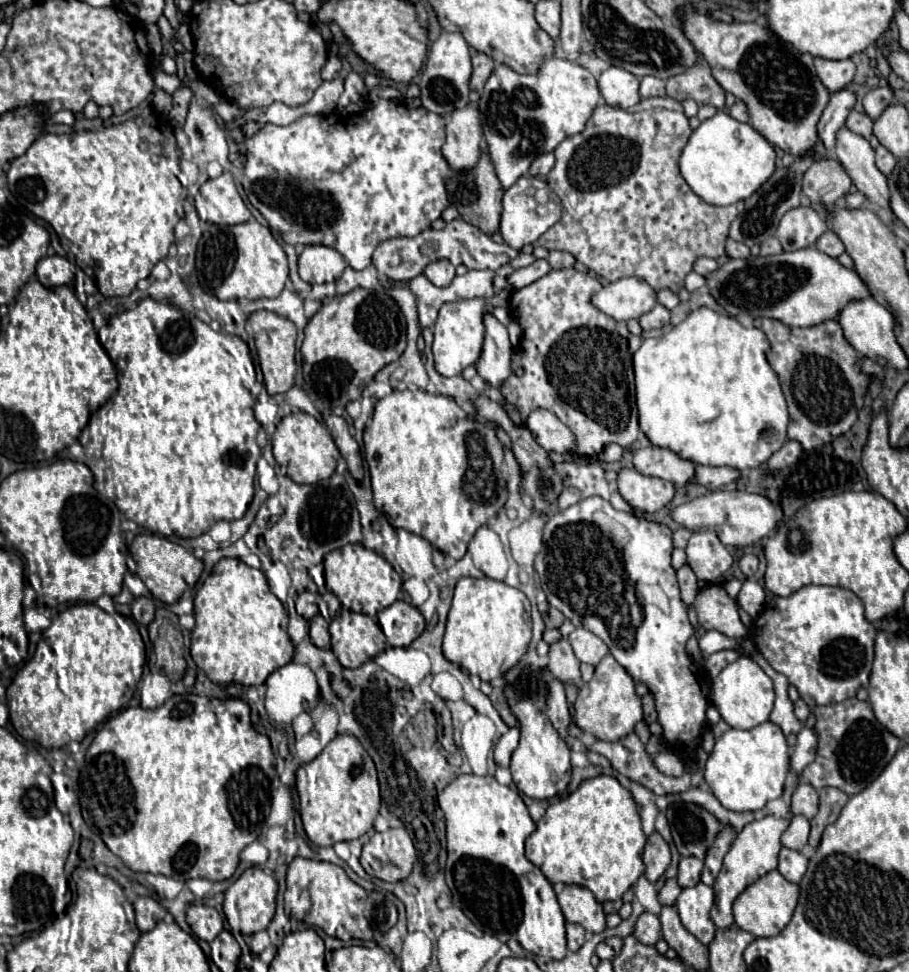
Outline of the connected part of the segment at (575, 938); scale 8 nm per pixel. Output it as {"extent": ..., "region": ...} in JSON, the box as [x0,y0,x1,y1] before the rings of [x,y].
{"extent":[567,923,587,951],"region":[[[567,923],[567,947],[569,951],[577,951],[587,941],[587,931],[577,923]]]}

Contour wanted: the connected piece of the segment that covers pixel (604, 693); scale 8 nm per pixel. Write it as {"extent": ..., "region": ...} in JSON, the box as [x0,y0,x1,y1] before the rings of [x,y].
{"extent":[573,655,643,741],"region":[[[613,655],[601,659],[601,663],[595,667],[593,679],[579,689],[579,697],[573,707],[575,725],[583,733],[591,733],[601,741],[619,741],[633,733],[635,725],[643,721],[643,705],[635,691],[635,679],[613,659]]]}

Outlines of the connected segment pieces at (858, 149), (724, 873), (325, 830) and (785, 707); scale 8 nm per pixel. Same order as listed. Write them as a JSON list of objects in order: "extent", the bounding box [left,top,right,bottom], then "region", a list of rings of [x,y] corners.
[{"extent":[835,127,889,207],"region":[[[841,127],[837,131],[837,143],[835,143],[835,155],[849,171],[849,177],[853,179],[855,187],[873,203],[879,207],[889,207],[889,189],[887,179],[881,175],[881,171],[875,165],[875,151],[871,149],[869,141],[847,127]]]},{"extent":[711,817,789,927],"region":[[[763,817],[759,821],[753,821],[749,825],[743,827],[743,831],[737,835],[735,843],[731,845],[729,853],[723,859],[723,867],[721,873],[717,875],[715,883],[713,883],[713,891],[715,891],[715,905],[711,909],[711,921],[715,923],[715,927],[731,927],[733,925],[733,901],[745,891],[747,885],[755,883],[759,877],[763,877],[765,873],[773,871],[777,867],[777,851],[781,849],[781,835],[785,831],[785,827],[789,825],[789,819],[777,819],[777,817]]]},{"extent":[297,735,379,847],"region":[[[337,735],[317,759],[297,769],[299,813],[309,841],[317,847],[333,847],[339,841],[353,841],[365,835],[379,813],[377,771],[353,735]]]},{"extent":[753,653,803,735],"region":[[[753,653],[753,661],[755,661],[755,663],[773,679],[773,683],[775,683],[775,707],[773,707],[773,711],[771,711],[771,723],[779,725],[781,731],[783,731],[783,735],[801,731],[803,723],[795,717],[795,713],[793,713],[793,701],[791,701],[789,695],[787,695],[787,687],[789,687],[787,677],[781,675],[779,671],[775,671],[775,669],[765,661],[765,657],[759,655],[759,653]]]}]

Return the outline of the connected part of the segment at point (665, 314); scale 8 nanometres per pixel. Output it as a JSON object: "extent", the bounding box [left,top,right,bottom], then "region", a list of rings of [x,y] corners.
{"extent":[639,303,669,331],"region":[[[657,303],[657,307],[653,307],[653,311],[645,313],[641,319],[639,319],[643,331],[649,331],[649,329],[665,329],[669,327],[669,309],[665,309],[663,305]]]}

